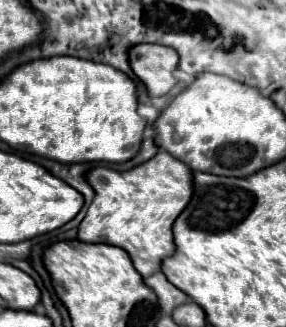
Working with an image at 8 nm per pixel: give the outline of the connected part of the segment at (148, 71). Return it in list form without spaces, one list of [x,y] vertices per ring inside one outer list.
[[[135,44],[127,50],[133,74],[145,84],[151,96],[167,94],[175,84],[171,70],[177,68],[177,52],[161,44]]]

